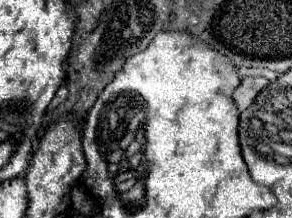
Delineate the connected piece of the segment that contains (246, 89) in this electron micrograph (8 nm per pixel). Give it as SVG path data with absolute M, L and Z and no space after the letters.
M257 76L257 78L243 78L241 80L241 84L235 88L235 104L237 104L237 108L243 112L245 108L249 108L251 104L253 104L253 100L255 100L255 96L265 88L269 84L269 80L267 78L261 78L261 76Z

